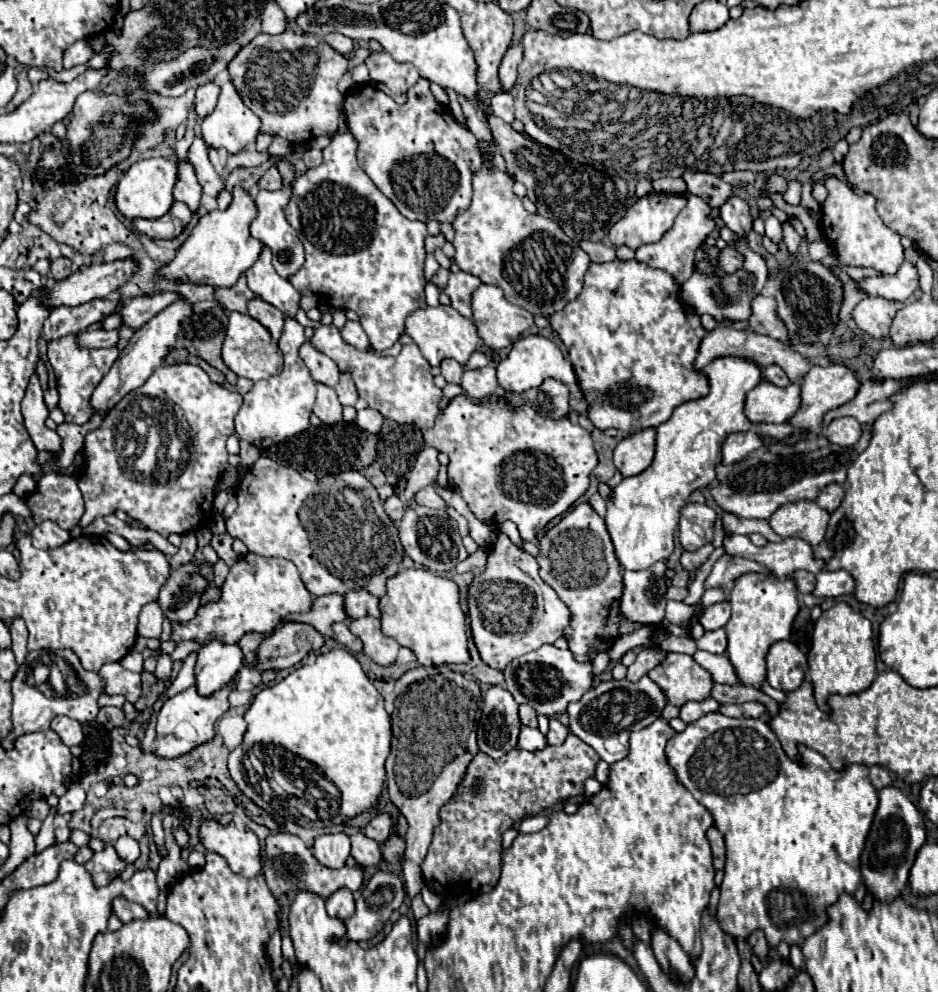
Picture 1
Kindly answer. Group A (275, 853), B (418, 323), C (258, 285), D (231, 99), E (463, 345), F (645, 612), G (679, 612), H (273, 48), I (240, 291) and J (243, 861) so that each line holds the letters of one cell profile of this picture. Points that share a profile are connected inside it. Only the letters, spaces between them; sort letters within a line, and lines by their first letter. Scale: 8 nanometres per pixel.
A
B E
C
D
F
G
H
I
J

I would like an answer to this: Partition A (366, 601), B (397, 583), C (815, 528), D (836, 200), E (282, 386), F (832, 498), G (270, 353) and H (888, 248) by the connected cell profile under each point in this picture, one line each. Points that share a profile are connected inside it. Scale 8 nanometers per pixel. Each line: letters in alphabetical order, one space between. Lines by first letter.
A
B
C
D H
E
F
G

